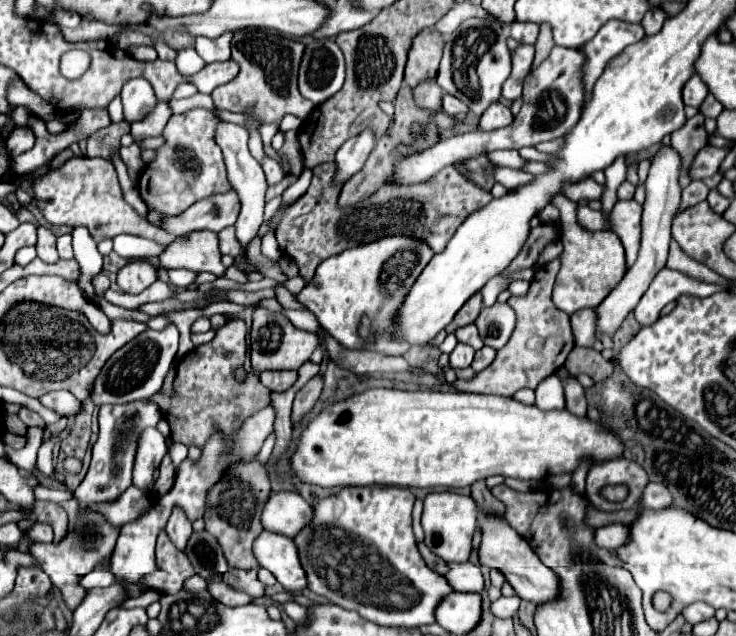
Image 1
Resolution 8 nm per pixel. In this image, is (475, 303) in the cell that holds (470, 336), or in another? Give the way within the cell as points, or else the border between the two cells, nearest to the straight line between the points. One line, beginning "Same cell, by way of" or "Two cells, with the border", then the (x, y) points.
Two cells, with the border (455, 333), (456, 330), (458, 330), (458, 328), (463, 328), (464, 326), (475, 324)

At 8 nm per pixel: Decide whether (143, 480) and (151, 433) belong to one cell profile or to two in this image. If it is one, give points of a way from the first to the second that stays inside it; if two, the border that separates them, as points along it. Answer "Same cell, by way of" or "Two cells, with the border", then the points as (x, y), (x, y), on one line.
Same cell, by way of (148, 458)

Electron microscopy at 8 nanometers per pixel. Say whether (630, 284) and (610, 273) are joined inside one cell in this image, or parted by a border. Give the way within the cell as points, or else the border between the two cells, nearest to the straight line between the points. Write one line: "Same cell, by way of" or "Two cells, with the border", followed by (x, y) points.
Two cells, with the border (594, 309), (626, 275), (627, 267)

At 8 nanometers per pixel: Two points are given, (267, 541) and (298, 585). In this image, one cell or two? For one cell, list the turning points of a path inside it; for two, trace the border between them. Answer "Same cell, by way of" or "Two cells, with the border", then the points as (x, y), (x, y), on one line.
Same cell, by way of (294, 585)

